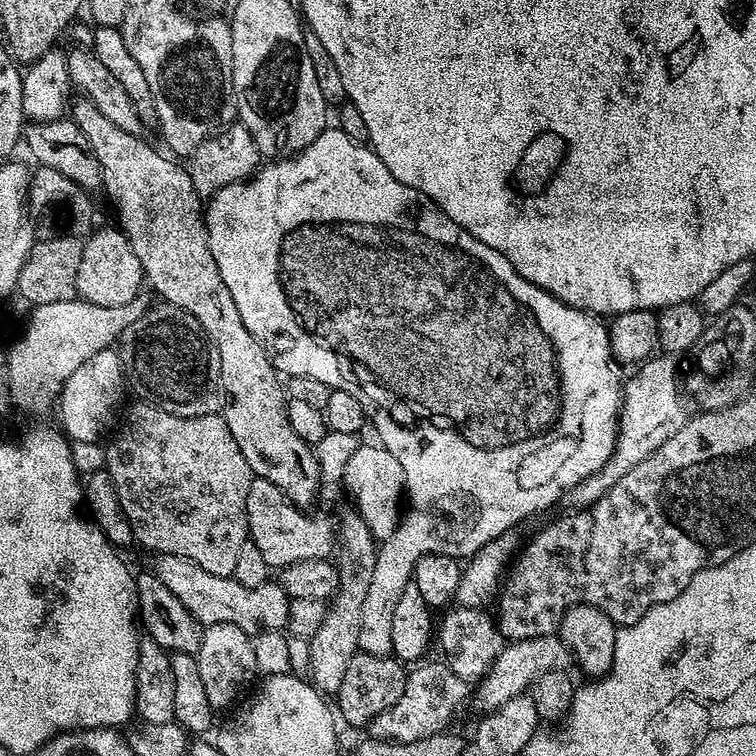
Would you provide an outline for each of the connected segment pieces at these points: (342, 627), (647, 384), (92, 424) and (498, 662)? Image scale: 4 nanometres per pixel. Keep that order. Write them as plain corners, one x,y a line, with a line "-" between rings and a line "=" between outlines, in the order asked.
348,506
340,512
340,517
335,517
336,543
334,545
334,563
338,576
338,588
332,599
327,601
328,609
326,618
322,618
322,626
318,626
318,634
314,634
308,641
310,650
310,662
307,671
312,672
311,679
315,687
324,694
335,694
342,686
342,678
346,674
346,666
350,658
354,658
358,651
358,634
362,626
362,602
366,602
366,590
370,590
370,578
374,575
374,562
376,561
376,549
378,541
372,535
355,507
=
653,354
633,371
637,372
629,380
627,377
623,381
620,415
613,450
609,454
608,460
594,475
587,476
582,482
578,482
578,486
574,486
568,491
566,504
569,504
567,506
569,509
579,510
592,507
594,502
598,502
604,497
606,490
610,490
610,486
614,486
614,482
618,482
618,478
622,478
622,474
630,474
630,470
634,470
634,466
638,466
638,462
642,462
650,453
658,450
658,446
662,446
662,442
667,440
671,433
677,432
684,425
685,420
689,419
689,401
682,391
682,376
676,373
676,360
677,357
672,354
=
111,347
103,348
98,354
94,354
94,358
82,362
82,366
78,366
74,374
70,374
58,397
59,427
66,433
67,439
77,445
94,443
123,392
126,392
126,379
119,351
=
556,634
530,640
513,640
504,647
497,651
490,671
479,681
480,686
477,690
475,687
474,704
476,700
476,708
480,714
496,712
502,706
506,706
510,698
525,695
544,672
568,670
574,662
572,652

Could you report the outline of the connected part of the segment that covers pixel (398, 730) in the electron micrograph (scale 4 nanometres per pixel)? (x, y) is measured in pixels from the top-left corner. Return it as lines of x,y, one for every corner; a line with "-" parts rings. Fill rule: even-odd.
420,662
415,665
416,669
411,669
408,672
408,677
406,678
406,690
402,690
402,698
398,698
398,702
394,702
394,706
390,706
390,710
382,710
382,714
378,714
378,718
374,718
371,724
367,725
366,732
371,739
374,740
388,740
392,744
405,744
406,742
418,742
422,738
426,738
427,736
432,736
436,732
443,732
445,729
449,727
448,724
452,719
456,716
456,711
459,710
460,707
463,706
464,703
469,703
470,700
470,684
467,679
459,677
458,674
454,672
454,670
448,668
448,665
444,662
439,662
439,664
428,664
429,662

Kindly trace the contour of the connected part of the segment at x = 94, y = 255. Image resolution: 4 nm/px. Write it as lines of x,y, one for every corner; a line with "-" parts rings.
119,227
100,228
92,237
84,240
84,253
82,262
78,262
78,282
76,283
76,294
79,299
90,302
94,306
106,306
109,310
120,310
128,304
140,292
140,287
145,287
146,277
142,270
142,262
138,262
138,254
130,246

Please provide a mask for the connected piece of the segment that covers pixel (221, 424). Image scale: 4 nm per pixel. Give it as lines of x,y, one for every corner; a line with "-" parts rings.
136,402
132,413
128,416
128,421
117,430
116,437
109,442
108,449
104,452
103,467
114,482
118,502
122,502
122,510
128,519
127,528
132,532
132,539
137,545
140,543
142,547
149,548
149,553
152,554
174,554
178,558
190,558
190,562
202,566
202,570
210,574
232,575
236,559
238,559
238,549
242,546
242,542
250,538
246,522
246,493
250,491
250,482
254,477
246,458
242,458
242,450
238,450
238,442
234,442
234,434
230,434
230,426
226,426
223,415
175,416
166,410
154,407
153,404

